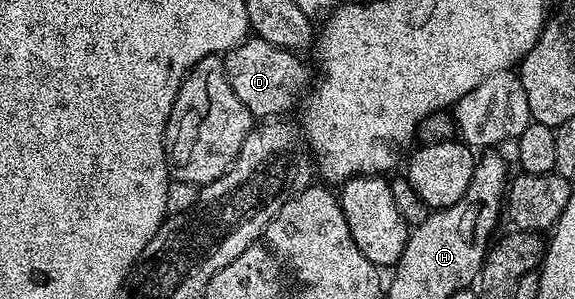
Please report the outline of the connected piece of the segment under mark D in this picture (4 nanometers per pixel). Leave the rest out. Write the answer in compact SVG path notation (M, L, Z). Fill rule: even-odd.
M248 37L225 52L222 64L228 85L232 87L232 93L240 97L240 105L244 105L255 120L266 121L271 117L285 116L282 114L293 107L295 110L296 104L307 94L312 75L310 79L309 69L297 57L293 50L277 47L257 37Z

